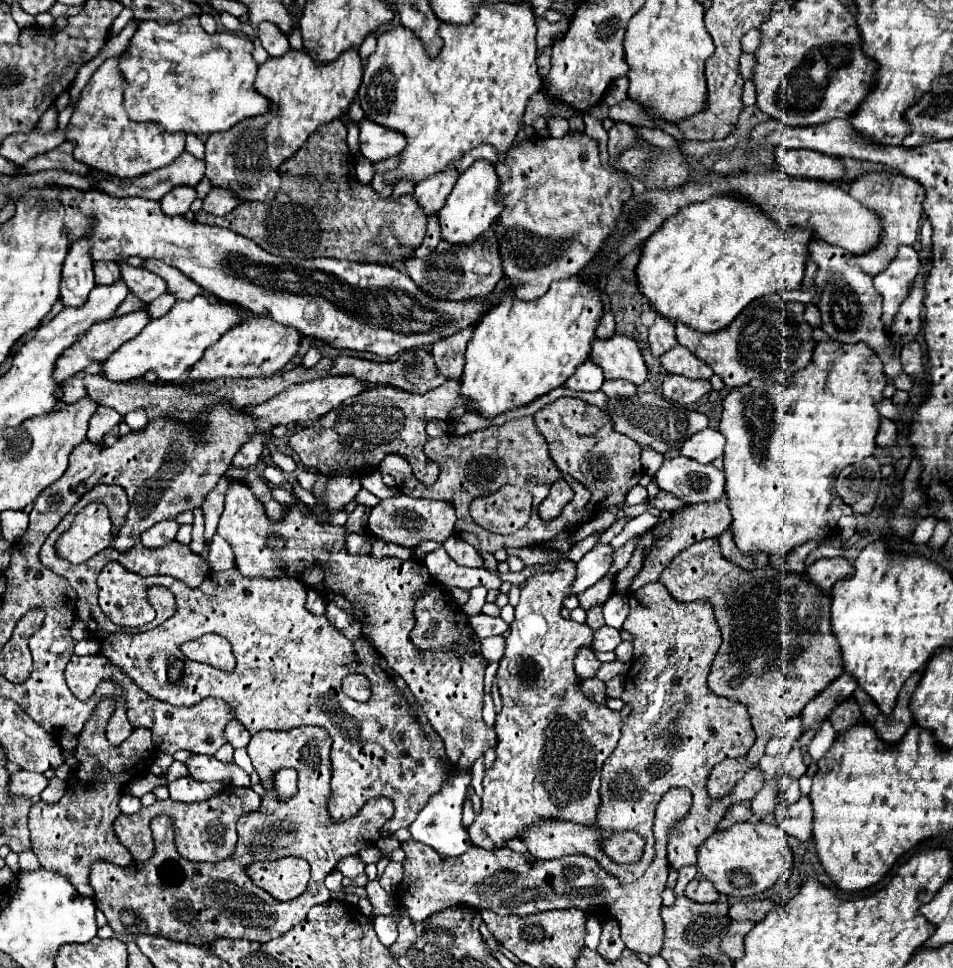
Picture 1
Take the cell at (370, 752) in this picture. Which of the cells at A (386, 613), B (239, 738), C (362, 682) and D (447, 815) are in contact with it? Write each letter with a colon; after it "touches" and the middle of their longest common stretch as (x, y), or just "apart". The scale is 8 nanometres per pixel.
A: touches (413, 695)
B: touches (244, 726)
C: touches (352, 697)
D: touches (429, 798)

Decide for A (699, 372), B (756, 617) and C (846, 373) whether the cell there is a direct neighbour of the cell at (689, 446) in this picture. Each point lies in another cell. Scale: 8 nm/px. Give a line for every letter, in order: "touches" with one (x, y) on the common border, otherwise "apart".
A: apart
B: apart
C: touches (724, 440)

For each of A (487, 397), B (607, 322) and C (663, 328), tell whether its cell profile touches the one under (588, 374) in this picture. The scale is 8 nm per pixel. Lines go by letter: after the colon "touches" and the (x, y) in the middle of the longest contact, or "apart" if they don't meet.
A: touches (575, 371)
B: apart
C: apart

